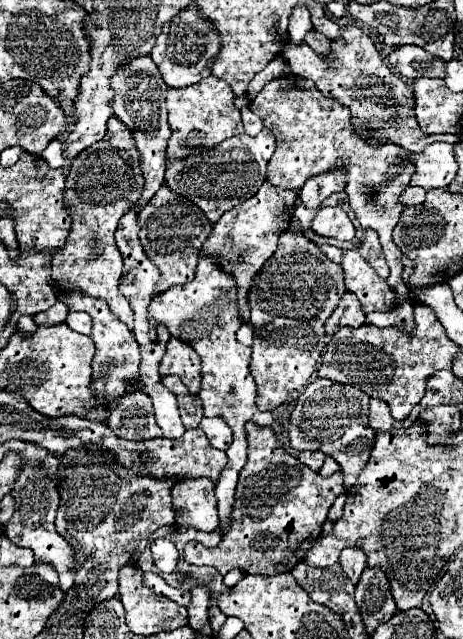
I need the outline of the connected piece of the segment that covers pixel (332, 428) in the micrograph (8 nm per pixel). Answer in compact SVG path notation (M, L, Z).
M328 379L312 381L298 397L294 413L290 417L288 433L292 449L312 449L332 455L340 463L340 469L344 473L344 489L350 489L356 483L356 477L360 477L360 471L366 467L372 445L376 443L376 429L368 425L368 409L370 397L360 389Z

